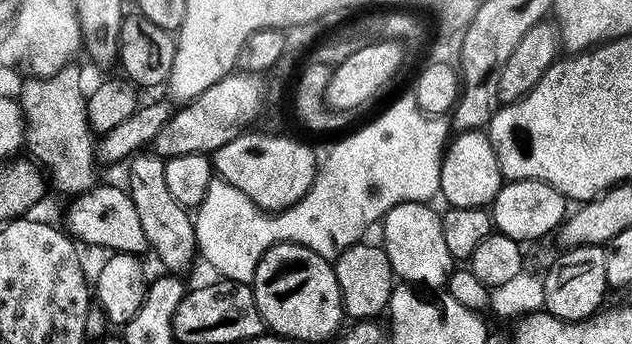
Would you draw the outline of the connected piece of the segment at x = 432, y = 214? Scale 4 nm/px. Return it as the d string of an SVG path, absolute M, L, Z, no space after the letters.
M398 202L381 219L381 245L389 256L389 264L396 279L431 292L435 292L438 286L439 289L446 287L453 269L453 259L445 245L445 235L441 232L441 214L433 207L426 202Z

